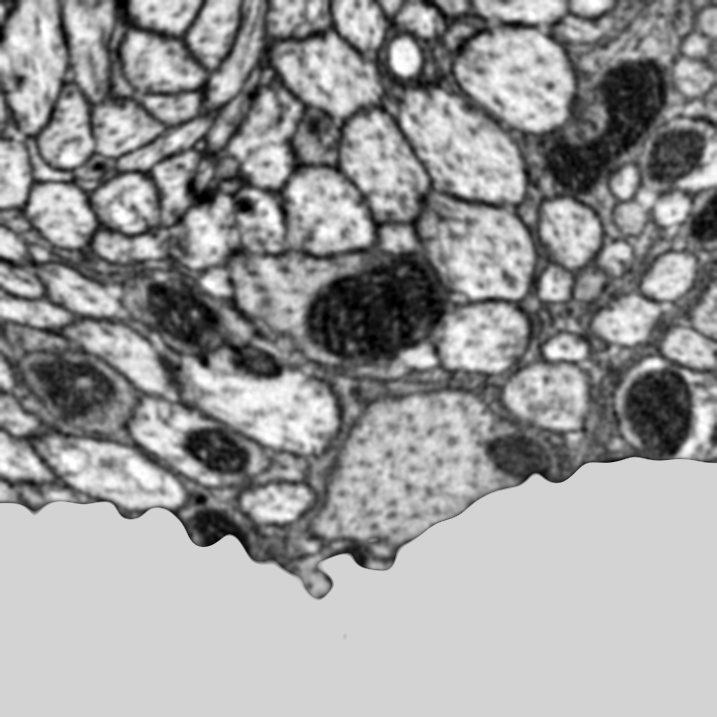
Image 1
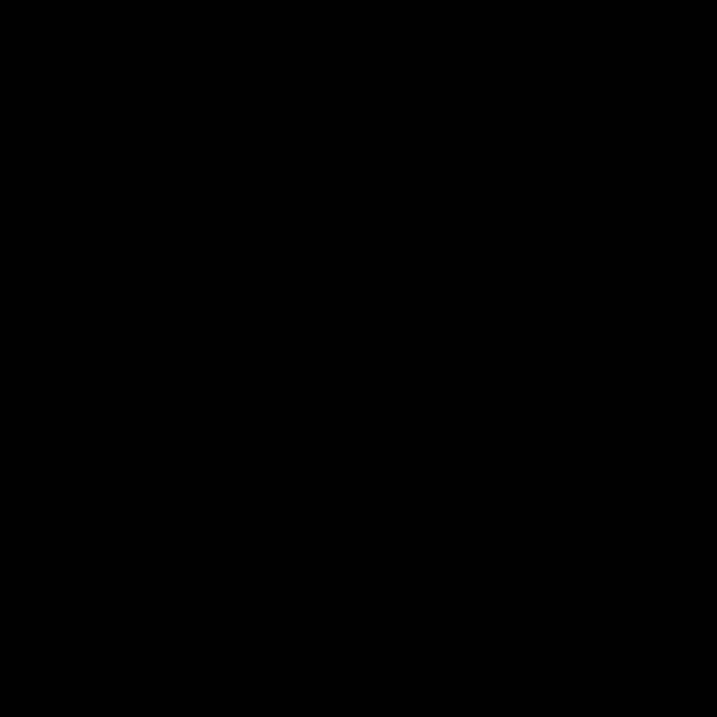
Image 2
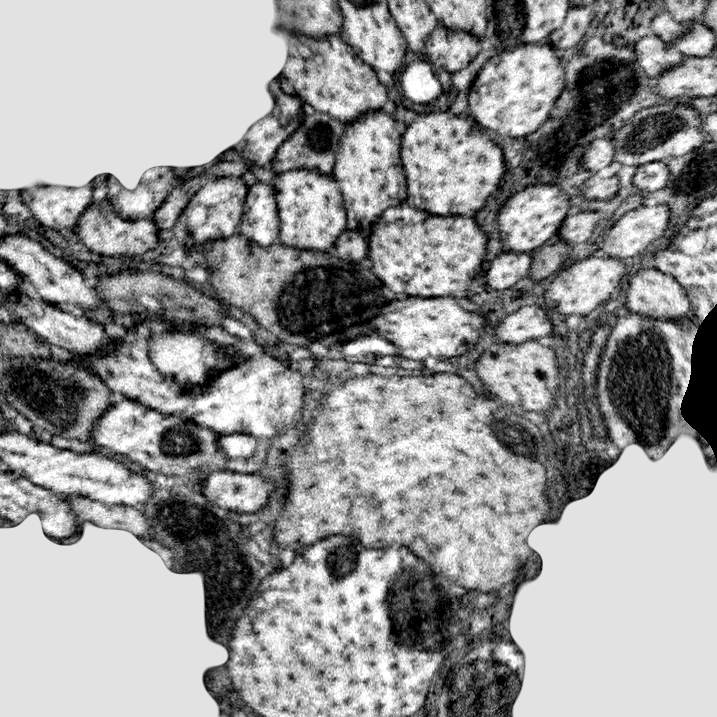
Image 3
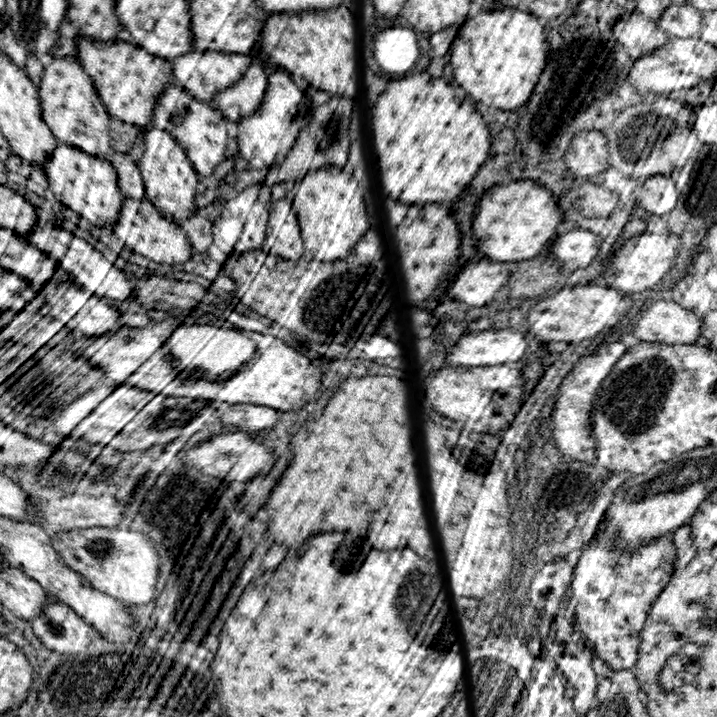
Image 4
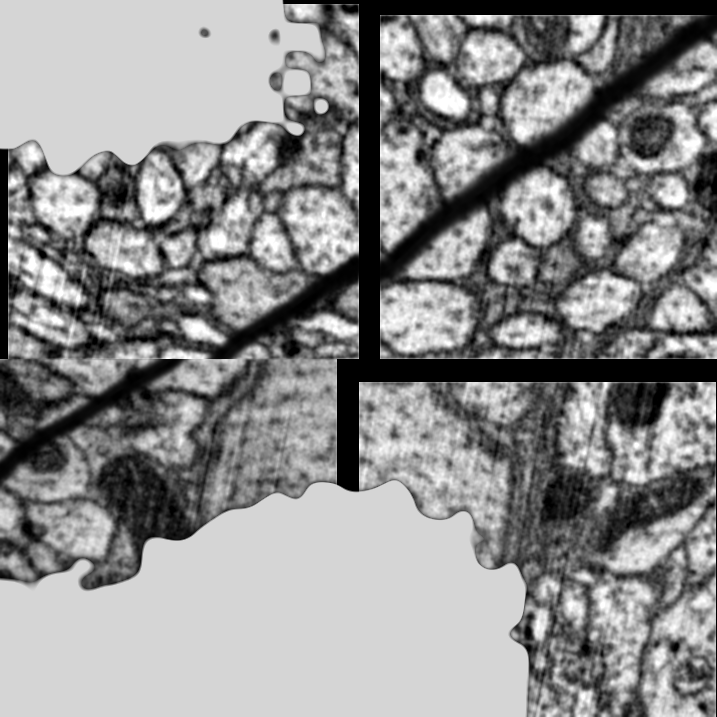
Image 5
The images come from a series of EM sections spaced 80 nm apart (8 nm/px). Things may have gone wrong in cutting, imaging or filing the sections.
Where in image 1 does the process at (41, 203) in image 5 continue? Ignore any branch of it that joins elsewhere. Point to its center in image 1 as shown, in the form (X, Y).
(58, 208)

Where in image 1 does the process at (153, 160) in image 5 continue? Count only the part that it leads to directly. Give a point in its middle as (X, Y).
(125, 201)

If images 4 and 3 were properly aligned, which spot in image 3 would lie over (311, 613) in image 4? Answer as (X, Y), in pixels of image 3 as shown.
(315, 610)

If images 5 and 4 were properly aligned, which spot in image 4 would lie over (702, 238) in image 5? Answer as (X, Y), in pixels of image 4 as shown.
(688, 247)

